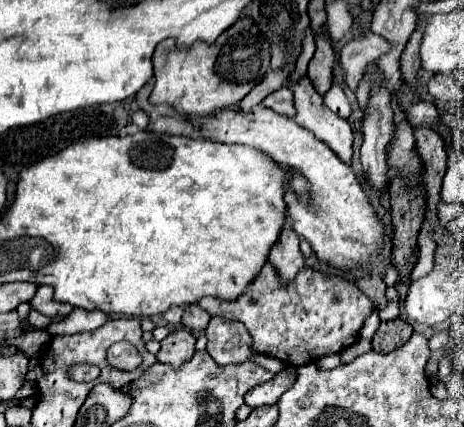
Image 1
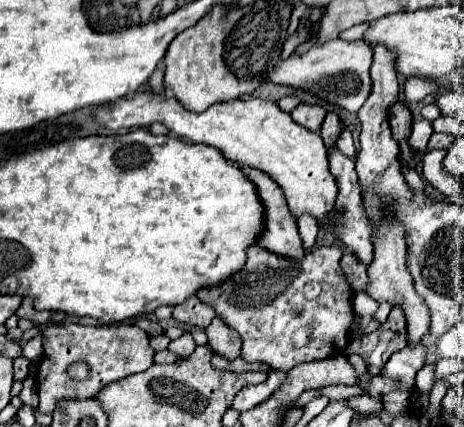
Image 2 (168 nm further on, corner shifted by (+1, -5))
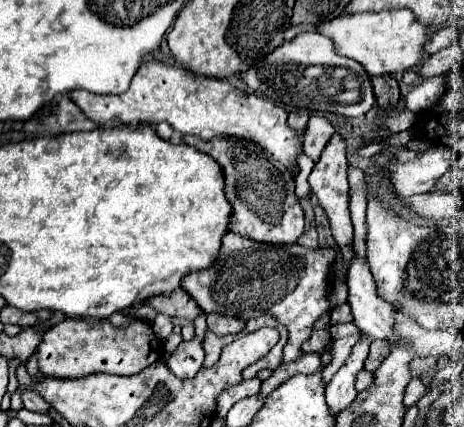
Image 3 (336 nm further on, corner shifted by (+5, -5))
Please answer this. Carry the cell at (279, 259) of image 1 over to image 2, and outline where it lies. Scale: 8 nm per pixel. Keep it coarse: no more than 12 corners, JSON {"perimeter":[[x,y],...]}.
{"perimeter":[[249,169],[265,207],[265,231],[257,243],[301,261],[305,251],[297,219],[271,177]]}

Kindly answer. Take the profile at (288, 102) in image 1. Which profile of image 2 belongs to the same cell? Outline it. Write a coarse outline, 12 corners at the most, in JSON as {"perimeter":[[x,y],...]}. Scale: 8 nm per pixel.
{"perimeter":[[299,103],[291,119],[311,131],[323,123],[321,105]]}

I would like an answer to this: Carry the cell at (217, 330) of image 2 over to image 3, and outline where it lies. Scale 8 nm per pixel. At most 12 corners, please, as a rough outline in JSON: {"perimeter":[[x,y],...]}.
{"perimeter":[[207,315],[209,331],[217,335],[239,333],[245,319]]}

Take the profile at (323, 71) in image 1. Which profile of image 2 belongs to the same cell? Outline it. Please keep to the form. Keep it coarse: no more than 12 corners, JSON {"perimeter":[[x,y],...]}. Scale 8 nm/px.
{"perimeter":[[327,113],[321,127],[327,147],[333,147],[339,133],[337,113]]}

